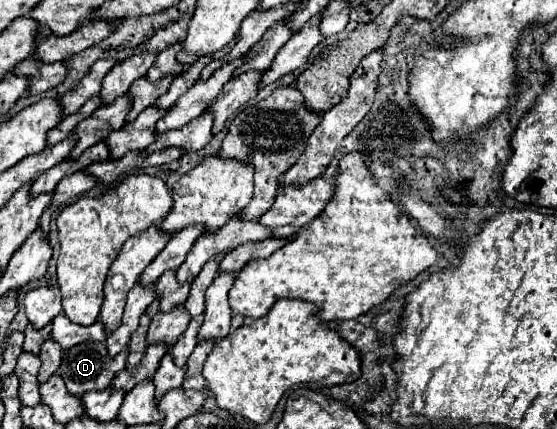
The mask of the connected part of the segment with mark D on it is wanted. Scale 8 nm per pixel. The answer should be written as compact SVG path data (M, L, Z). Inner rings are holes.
M87 342L65 350L57 374L73 396L83 396L89 390L105 390L125 364L127 348L111 358L105 342Z

